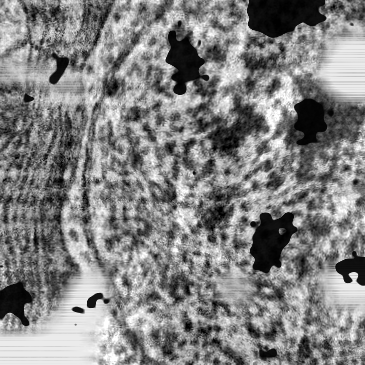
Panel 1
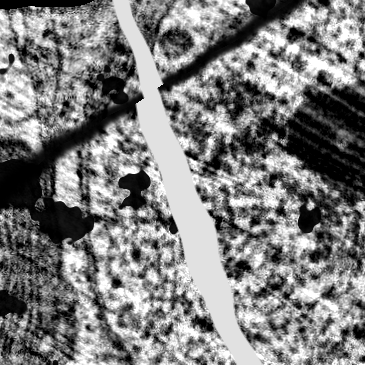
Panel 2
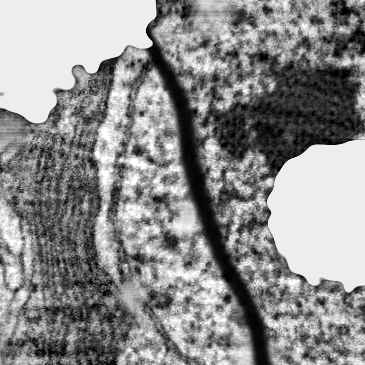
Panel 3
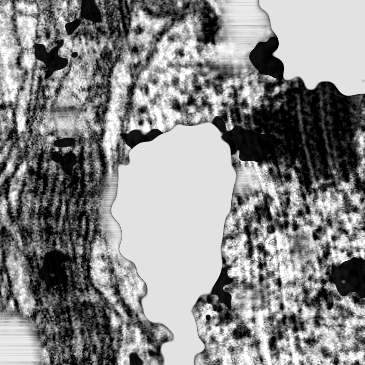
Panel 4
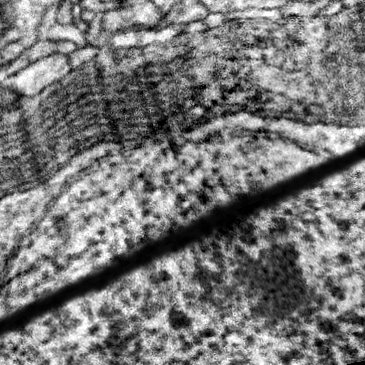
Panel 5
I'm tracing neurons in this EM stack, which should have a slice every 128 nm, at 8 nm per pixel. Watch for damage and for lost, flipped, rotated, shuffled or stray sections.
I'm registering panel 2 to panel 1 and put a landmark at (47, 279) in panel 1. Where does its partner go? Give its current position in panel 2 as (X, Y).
(30, 289)

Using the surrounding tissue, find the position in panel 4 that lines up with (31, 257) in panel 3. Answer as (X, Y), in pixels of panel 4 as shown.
(22, 262)

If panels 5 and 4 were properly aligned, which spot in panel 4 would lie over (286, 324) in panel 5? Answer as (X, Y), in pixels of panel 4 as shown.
(350, 122)

